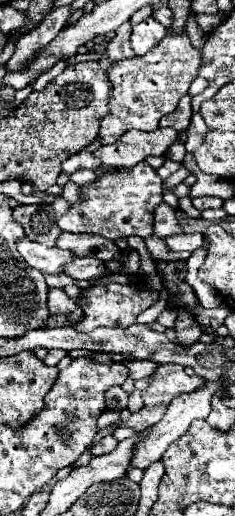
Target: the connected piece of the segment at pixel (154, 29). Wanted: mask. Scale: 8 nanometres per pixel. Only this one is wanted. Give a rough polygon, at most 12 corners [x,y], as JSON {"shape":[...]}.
{"shape":[[154,18],[134,26],[130,46],[142,56],[168,30]]}

